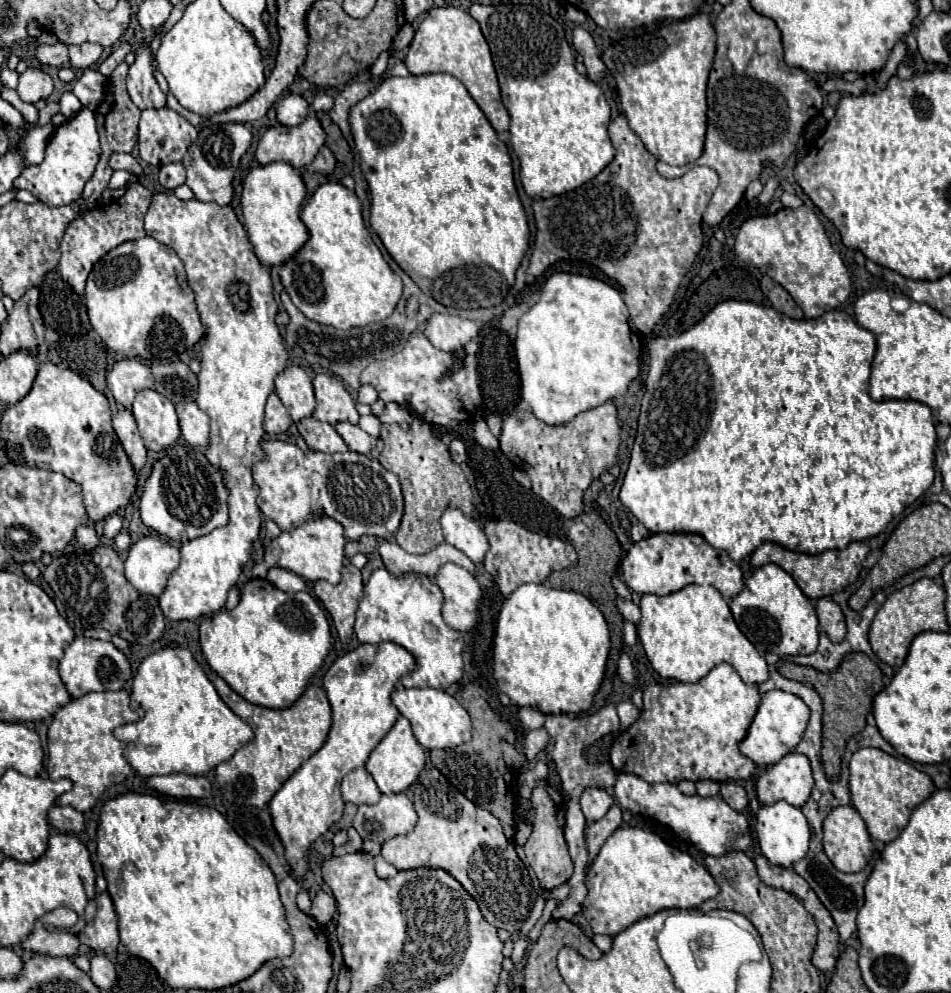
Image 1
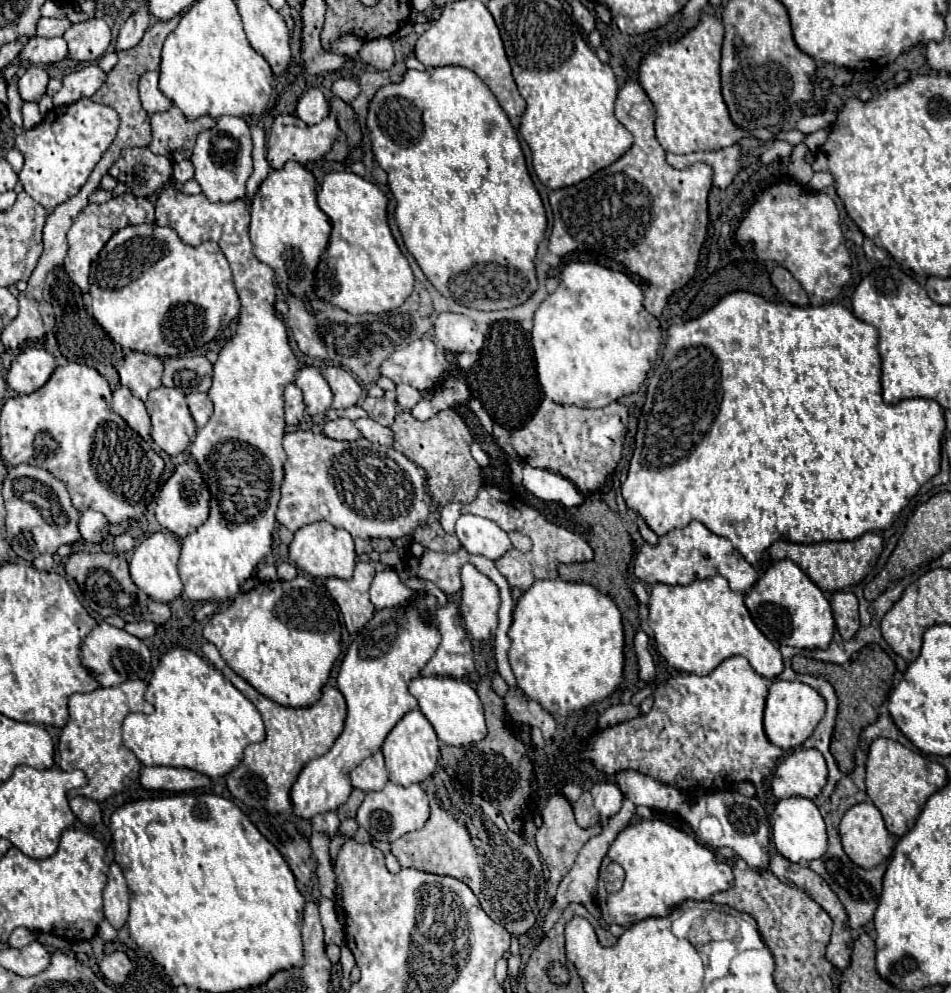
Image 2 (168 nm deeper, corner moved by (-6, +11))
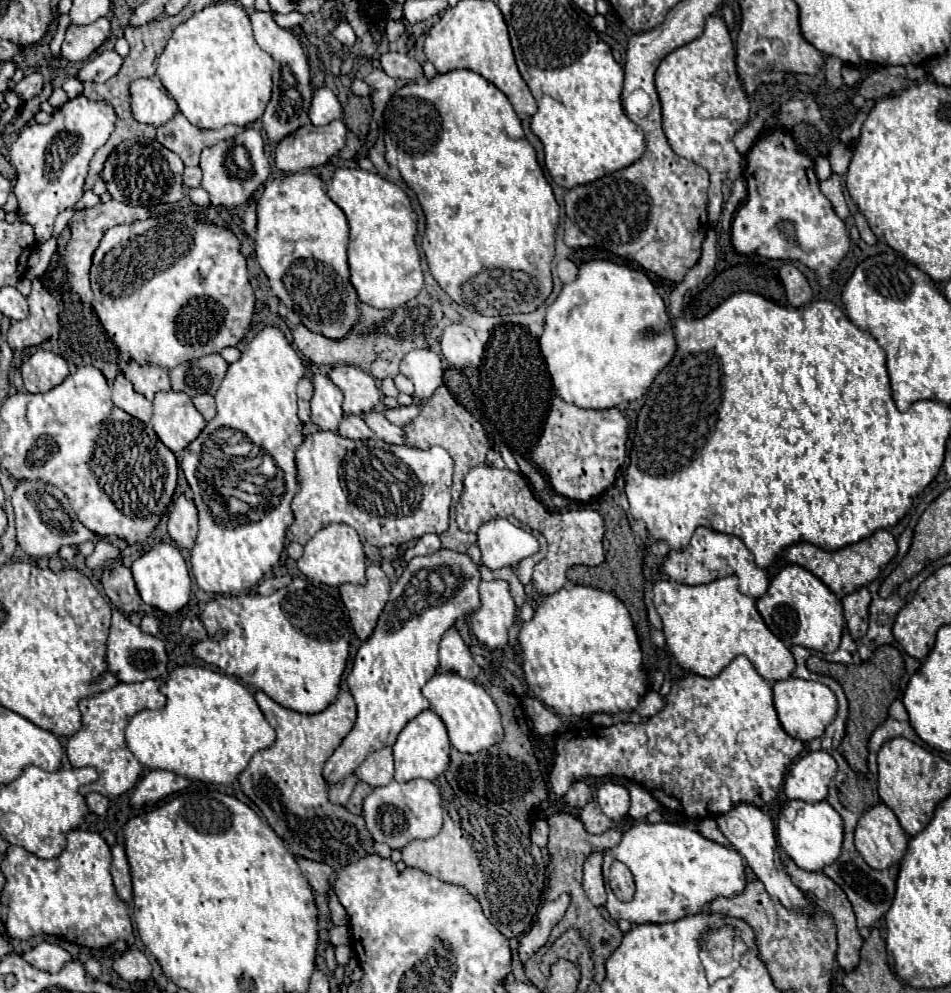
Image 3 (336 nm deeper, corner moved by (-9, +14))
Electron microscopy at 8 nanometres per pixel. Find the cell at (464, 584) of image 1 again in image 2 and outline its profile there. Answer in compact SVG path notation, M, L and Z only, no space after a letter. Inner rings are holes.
M470 563L462 565L460 577L460 613L464 627L474 639L488 639L492 629L498 625L498 587Z

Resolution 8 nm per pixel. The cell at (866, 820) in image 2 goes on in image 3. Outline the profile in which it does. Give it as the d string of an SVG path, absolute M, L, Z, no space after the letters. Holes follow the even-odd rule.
M877 804L863 814L855 830L855 846L875 870L887 870L899 864L907 852L907 842L909 836L885 804Z

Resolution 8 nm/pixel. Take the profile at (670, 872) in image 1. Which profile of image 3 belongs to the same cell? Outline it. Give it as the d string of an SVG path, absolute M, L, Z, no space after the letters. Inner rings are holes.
M639 822L631 826L623 834L619 846L605 852L603 872L611 866L611 860L621 860L629 866L635 876L637 892L631 902L621 902L607 886L609 898L605 908L613 920L625 918L635 924L677 922L685 916L699 914L705 904L719 896L731 898L741 894L747 884L743 856L735 848L721 846L687 826L669 822Z

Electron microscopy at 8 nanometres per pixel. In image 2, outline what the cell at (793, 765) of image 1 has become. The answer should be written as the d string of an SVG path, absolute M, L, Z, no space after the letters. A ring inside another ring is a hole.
M796 749L776 765L772 793L778 799L792 795L814 799L826 785L826 777L826 761L818 749Z

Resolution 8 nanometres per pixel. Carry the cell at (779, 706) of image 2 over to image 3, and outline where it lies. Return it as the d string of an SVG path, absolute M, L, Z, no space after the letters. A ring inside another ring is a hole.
M787 678L787 680L775 682L773 700L775 700L775 710L779 714L779 720L785 732L803 742L819 738L825 732L825 728L835 720L835 714L837 714L835 694L825 684L803 680L803 678Z

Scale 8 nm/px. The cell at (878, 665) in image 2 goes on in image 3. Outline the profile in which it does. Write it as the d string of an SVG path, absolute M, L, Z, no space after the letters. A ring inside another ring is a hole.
M879 646L875 650L875 658L869 662L863 662L859 666L833 664L819 656L811 656L807 660L807 668L817 674L827 674L831 678L837 678L837 682L841 682L841 686L847 694L847 700L849 700L849 720L847 720L845 736L839 750L841 750L841 756L849 762L849 766L853 766L853 770L867 772L867 752L865 752L867 742L869 742L871 734L875 732L875 728L887 720L889 706L899 696L899 684L901 684L903 672L905 672L905 664L903 664L899 650L893 646Z

